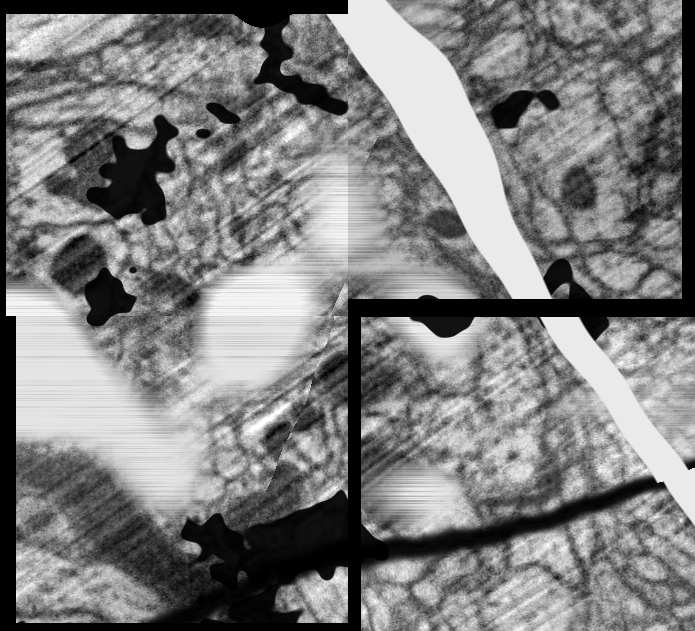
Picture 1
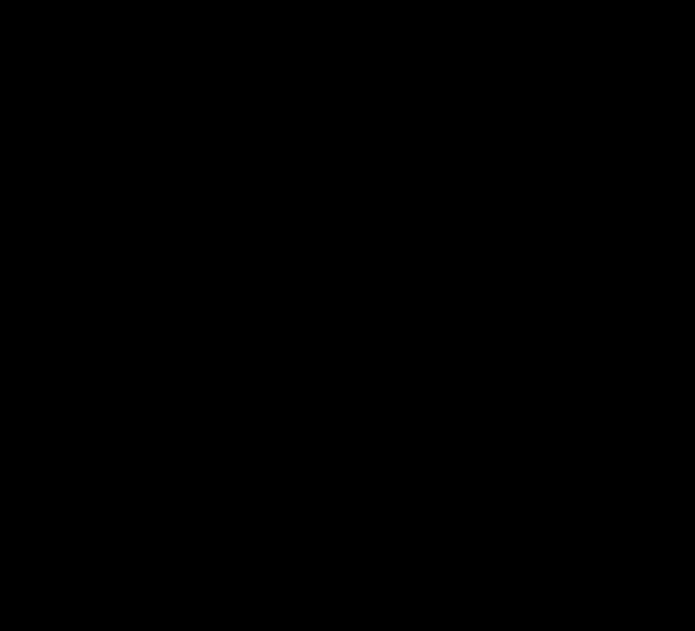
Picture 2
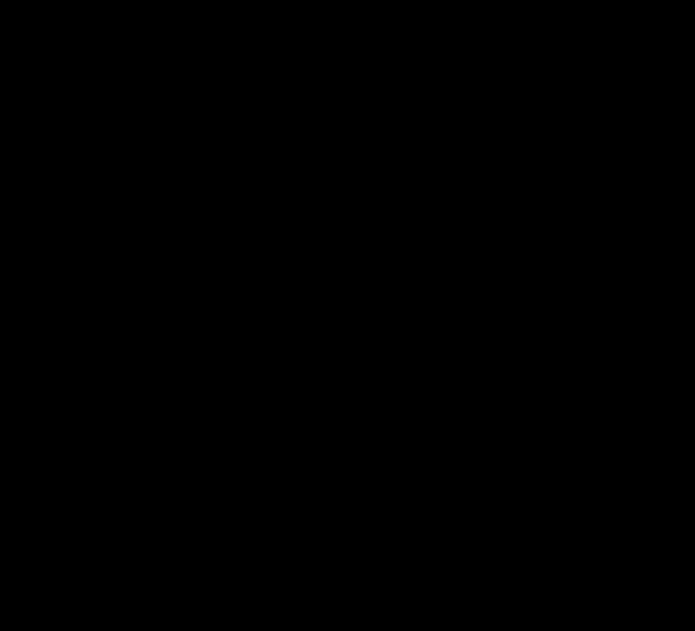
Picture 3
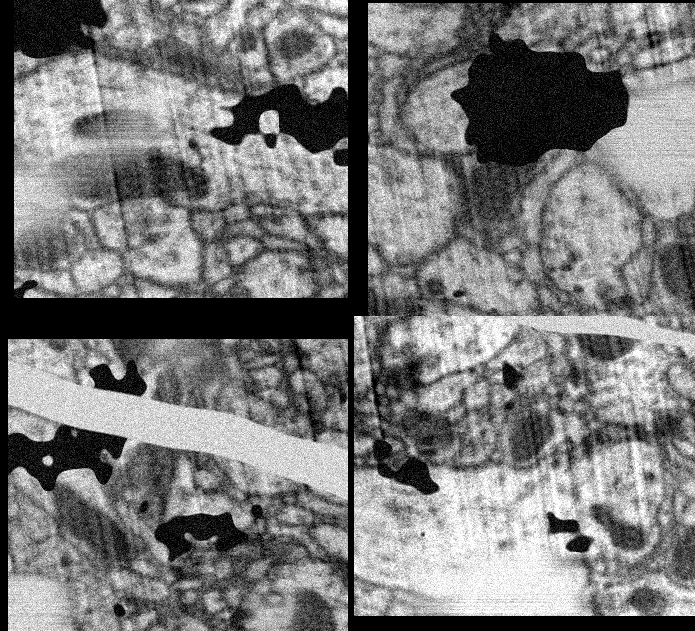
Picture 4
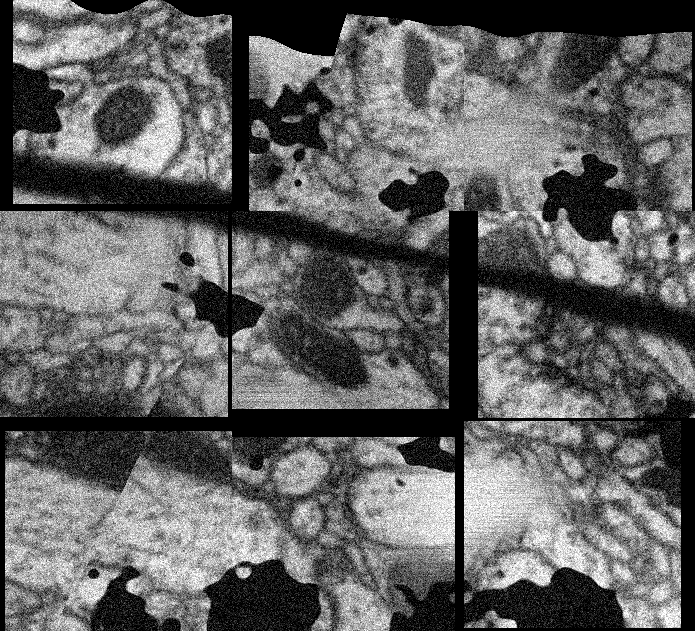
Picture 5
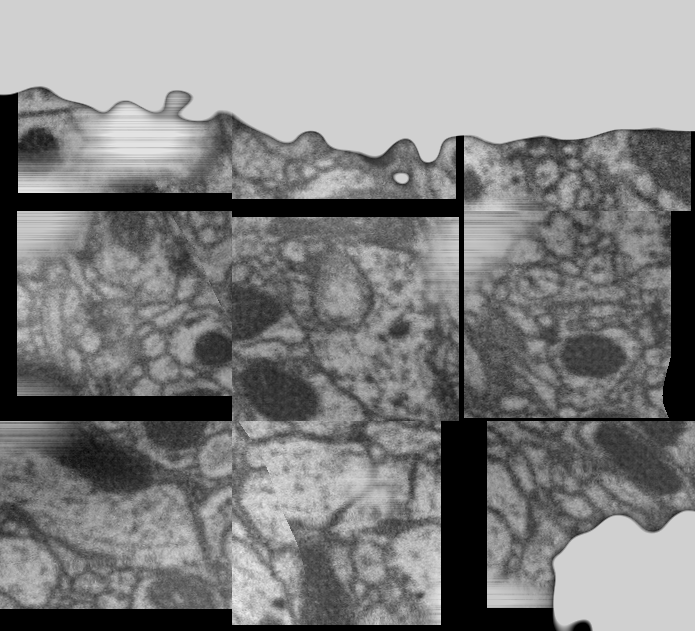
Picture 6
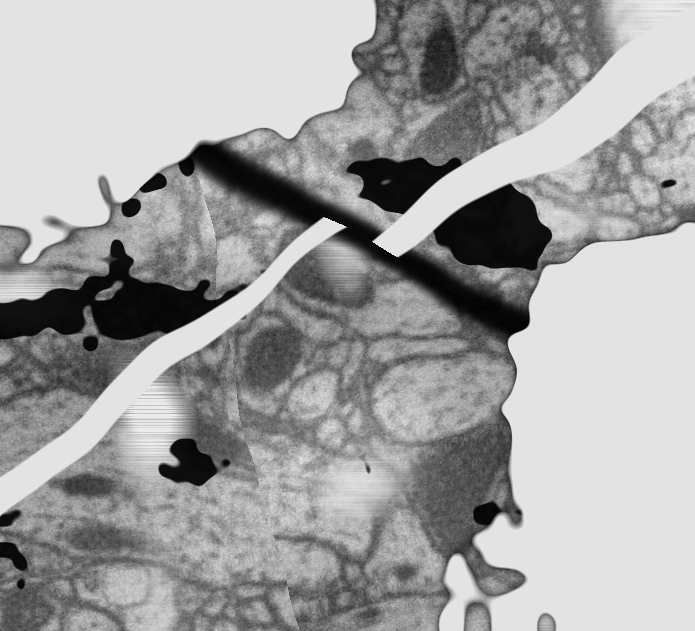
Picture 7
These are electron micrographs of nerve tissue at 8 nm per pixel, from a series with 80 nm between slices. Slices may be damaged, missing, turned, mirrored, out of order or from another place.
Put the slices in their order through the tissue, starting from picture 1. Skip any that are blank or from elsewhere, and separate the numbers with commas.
1, 6, 5, 7, 4

